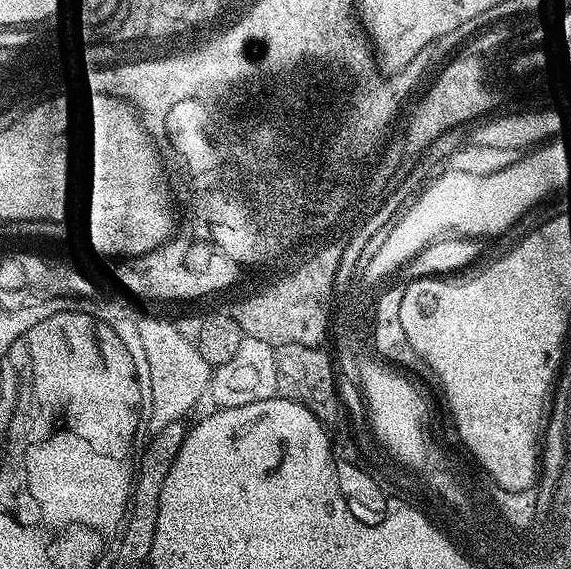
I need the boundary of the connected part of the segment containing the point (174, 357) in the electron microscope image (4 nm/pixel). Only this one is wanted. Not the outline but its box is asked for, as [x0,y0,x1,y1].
[136,319,211,432]

